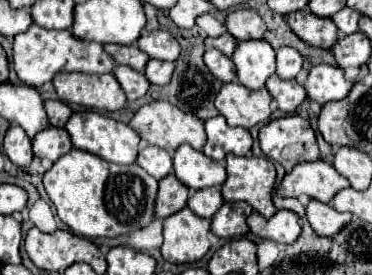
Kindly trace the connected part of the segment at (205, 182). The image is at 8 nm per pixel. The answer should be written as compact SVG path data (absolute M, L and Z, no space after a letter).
M181 144L173 154L175 176L193 190L221 186L227 178L227 170L221 162L211 160L203 152L193 150L189 144Z

